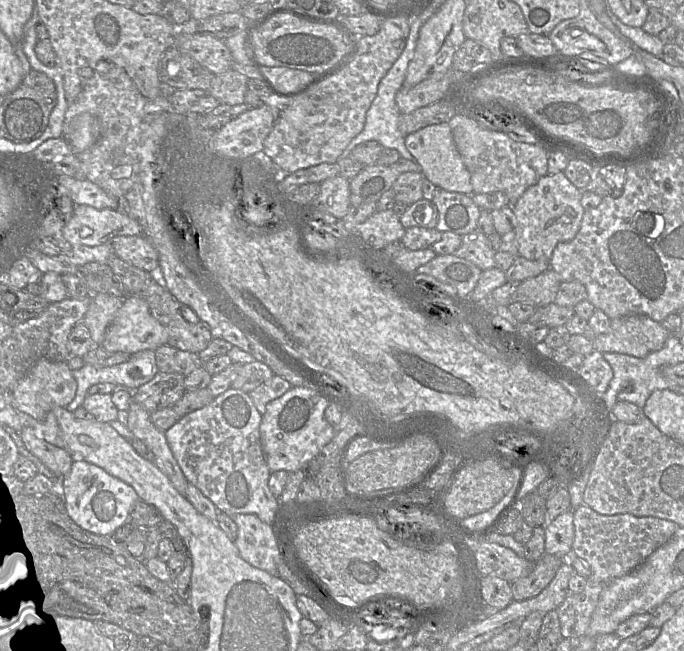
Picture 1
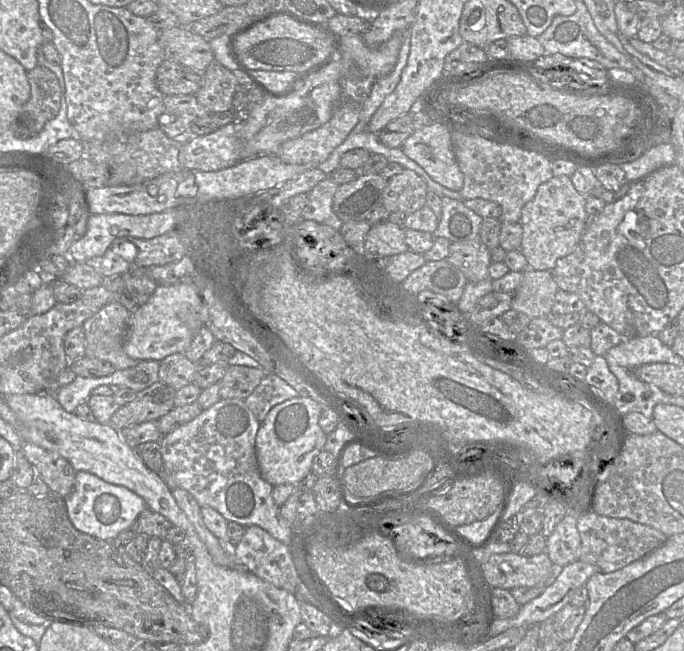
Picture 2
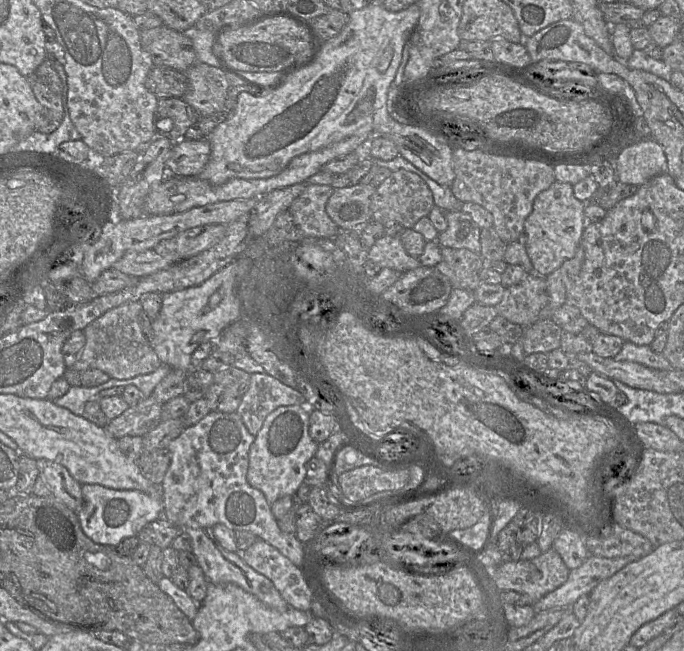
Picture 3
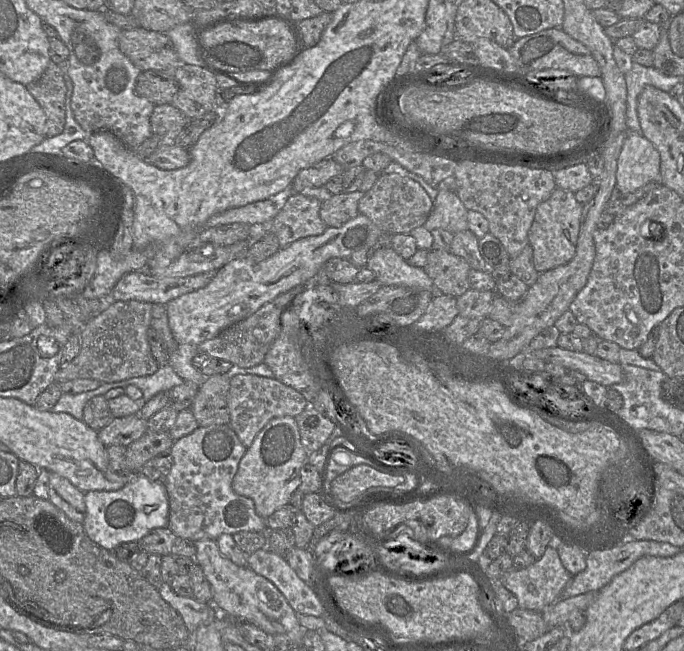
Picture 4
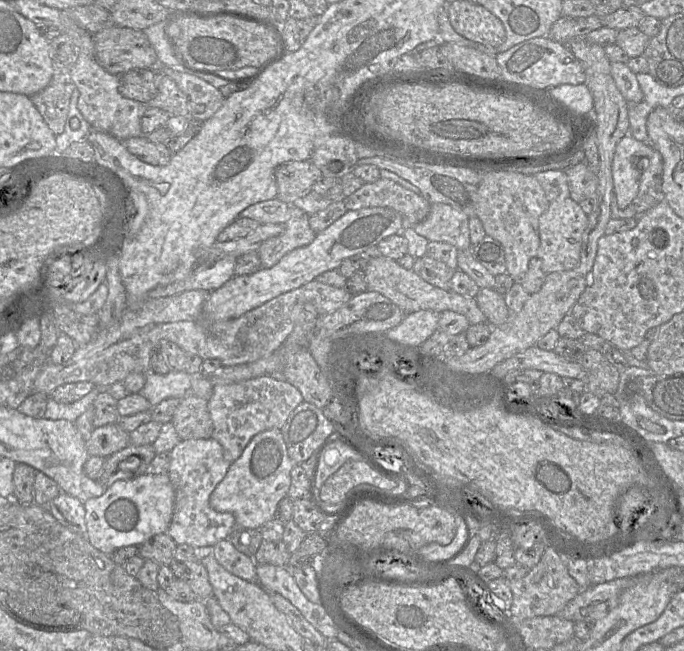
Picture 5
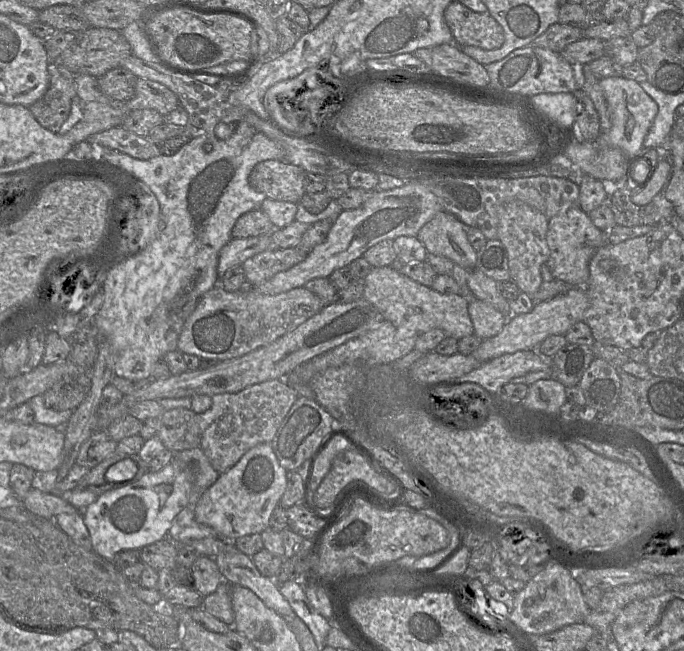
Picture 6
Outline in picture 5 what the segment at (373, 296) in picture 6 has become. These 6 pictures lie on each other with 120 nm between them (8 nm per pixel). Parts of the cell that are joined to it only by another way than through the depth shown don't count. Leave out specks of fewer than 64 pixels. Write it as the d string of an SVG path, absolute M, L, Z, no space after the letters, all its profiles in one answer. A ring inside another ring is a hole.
M385 256L371 259L365 268L367 289L375 291L397 305L406 315L420 310L432 310L438 313L454 311L464 315L470 325L487 323L475 297L464 296L452 291L445 291L426 282L413 270L403 268L398 261Z

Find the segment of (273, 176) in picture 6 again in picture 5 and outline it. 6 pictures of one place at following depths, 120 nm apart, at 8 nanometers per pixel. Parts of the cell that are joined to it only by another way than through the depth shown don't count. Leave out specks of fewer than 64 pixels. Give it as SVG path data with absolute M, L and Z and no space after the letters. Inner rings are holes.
M290 161L276 167L274 171L279 200L293 204L298 198L310 193L314 183L321 178L321 170L311 162Z

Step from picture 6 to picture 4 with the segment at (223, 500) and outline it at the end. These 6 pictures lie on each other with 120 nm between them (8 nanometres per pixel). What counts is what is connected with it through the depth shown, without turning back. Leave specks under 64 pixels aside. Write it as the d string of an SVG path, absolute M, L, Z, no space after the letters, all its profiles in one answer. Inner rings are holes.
M290 416L270 420L257 434L240 460L233 478L233 490L253 500L256 513L267 519L278 509L288 505L301 483L300 470L307 463L308 454L300 441L296 419Z

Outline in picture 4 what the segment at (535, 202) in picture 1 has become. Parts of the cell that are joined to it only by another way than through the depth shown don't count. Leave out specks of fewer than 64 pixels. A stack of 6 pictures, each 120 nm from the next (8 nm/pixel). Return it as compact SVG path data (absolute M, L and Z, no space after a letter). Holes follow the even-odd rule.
M558 187L547 200L537 206L528 239L533 248L534 266L539 273L567 264L573 259L579 237L582 210L583 205L576 200L575 193Z

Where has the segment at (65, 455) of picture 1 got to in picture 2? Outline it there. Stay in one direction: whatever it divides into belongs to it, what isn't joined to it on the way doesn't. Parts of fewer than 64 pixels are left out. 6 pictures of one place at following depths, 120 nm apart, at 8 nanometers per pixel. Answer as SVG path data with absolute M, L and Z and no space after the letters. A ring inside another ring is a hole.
M23 442L21 450L50 492L63 498L71 494L75 485L76 470L67 459L31 442Z

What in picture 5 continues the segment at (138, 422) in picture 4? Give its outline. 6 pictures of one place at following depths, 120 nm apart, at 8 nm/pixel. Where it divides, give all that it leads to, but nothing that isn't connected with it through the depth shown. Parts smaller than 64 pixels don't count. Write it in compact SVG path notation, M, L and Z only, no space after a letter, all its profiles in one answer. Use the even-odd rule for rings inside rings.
M117 423L93 428L86 436L86 449L90 456L107 458L130 444L129 434Z

